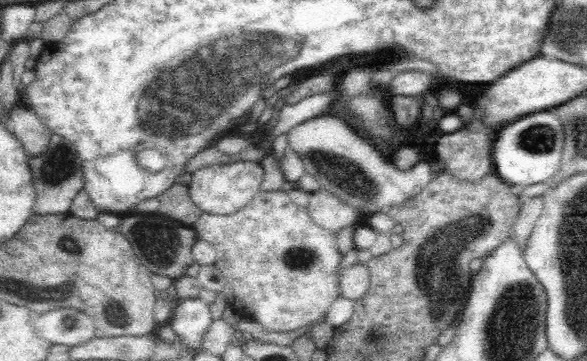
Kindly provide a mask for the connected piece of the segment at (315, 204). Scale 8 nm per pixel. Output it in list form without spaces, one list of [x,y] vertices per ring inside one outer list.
[[[323,187],[310,193],[307,211],[317,226],[333,231],[335,236],[343,227],[351,226],[359,220],[358,211],[353,205],[325,191]]]

